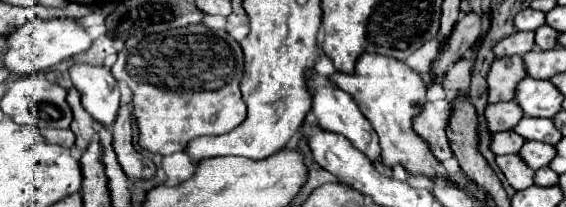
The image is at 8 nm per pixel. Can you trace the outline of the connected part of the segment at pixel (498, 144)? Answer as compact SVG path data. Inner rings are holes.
M514 130L496 132L496 134L492 134L490 150L494 154L518 154L522 142L524 142L524 138L520 138Z

